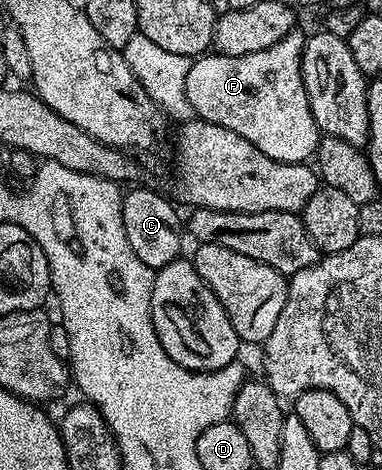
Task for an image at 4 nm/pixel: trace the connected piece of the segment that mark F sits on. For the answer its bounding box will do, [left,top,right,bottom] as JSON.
[187,33,322,163]

